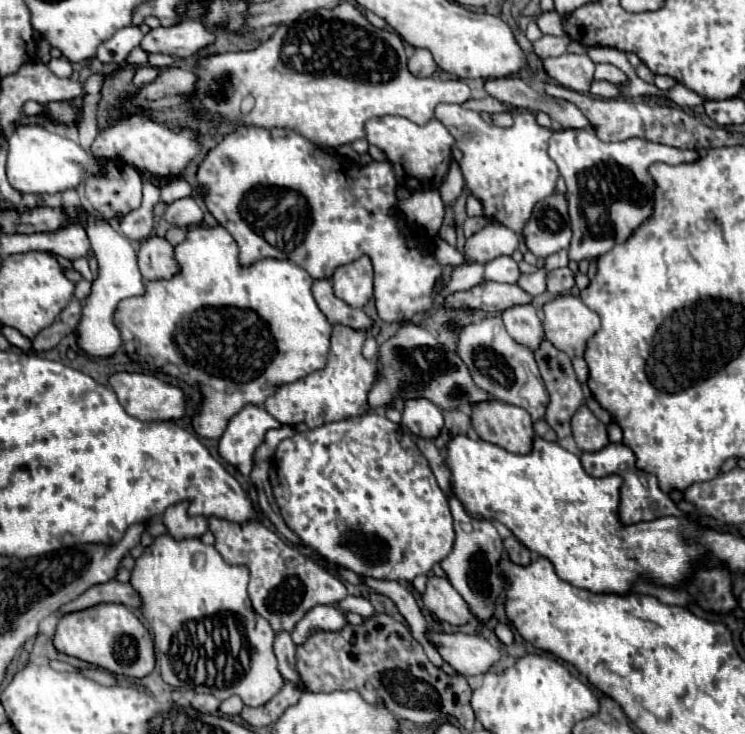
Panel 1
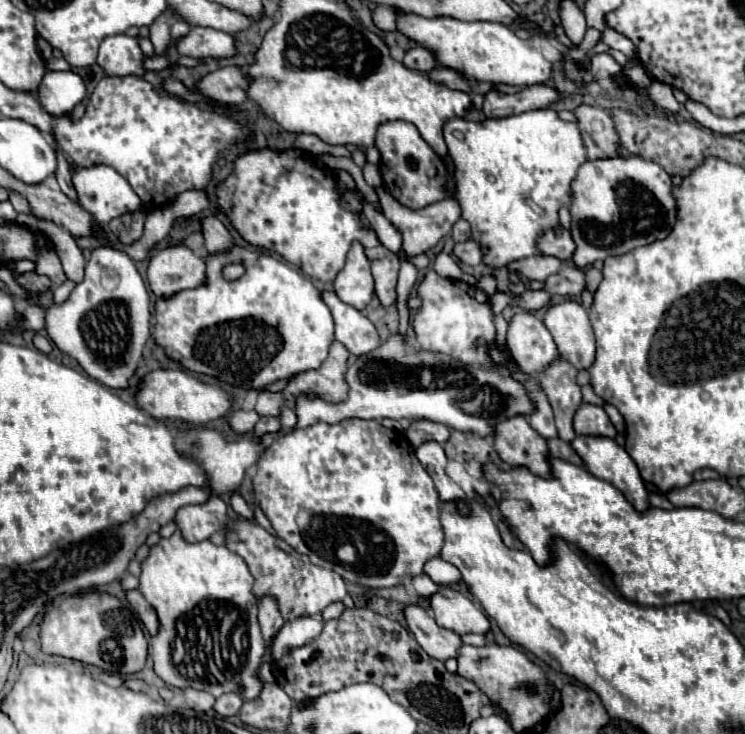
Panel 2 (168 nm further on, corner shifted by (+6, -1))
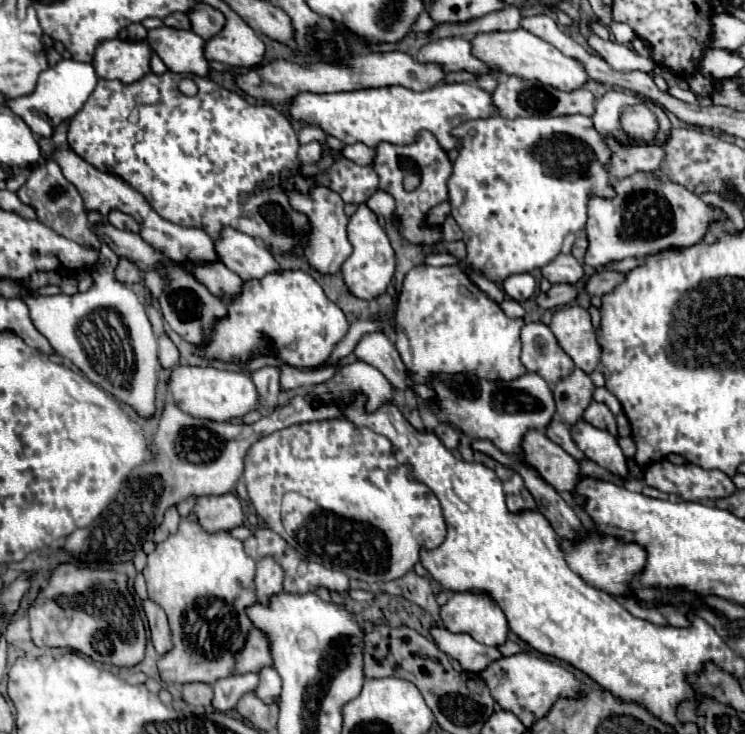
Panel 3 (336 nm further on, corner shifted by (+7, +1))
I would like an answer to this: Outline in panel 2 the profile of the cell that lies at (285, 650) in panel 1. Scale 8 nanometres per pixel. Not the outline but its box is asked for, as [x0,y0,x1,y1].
[259,597,285,647]

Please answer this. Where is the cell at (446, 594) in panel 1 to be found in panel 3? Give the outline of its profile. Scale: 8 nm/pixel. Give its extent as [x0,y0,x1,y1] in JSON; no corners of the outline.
[440,593,508,647]

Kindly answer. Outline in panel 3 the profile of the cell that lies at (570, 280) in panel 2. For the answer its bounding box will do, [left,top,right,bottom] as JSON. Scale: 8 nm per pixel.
[586,269,626,297]

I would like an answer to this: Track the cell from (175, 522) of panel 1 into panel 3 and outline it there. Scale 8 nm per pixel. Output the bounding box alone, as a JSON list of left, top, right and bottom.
[194,493,244,531]

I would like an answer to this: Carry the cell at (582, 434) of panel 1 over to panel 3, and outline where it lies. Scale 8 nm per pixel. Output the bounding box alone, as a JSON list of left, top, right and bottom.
[584,401,616,437]

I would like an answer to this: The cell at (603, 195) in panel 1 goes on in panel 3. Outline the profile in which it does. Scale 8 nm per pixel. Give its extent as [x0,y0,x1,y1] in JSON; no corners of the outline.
[584,175,728,267]

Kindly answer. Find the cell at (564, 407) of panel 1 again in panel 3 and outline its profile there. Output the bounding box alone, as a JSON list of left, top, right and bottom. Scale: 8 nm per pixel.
[552,369,596,423]

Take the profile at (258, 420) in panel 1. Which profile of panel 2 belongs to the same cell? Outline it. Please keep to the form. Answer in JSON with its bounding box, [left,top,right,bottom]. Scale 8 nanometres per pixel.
[229,411,260,434]

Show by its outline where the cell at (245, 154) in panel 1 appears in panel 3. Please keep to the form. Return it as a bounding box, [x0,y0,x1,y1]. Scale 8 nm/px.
[288,187,348,271]

